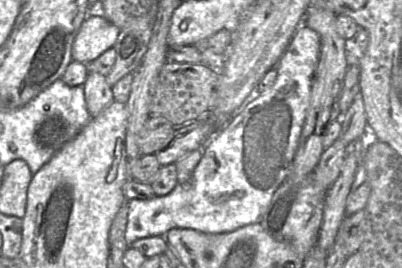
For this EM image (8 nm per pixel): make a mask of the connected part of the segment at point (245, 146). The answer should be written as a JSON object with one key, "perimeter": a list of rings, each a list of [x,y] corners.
{"perimeter":[[[301,22],[277,65],[273,86],[254,101],[245,103],[227,123],[220,128],[202,149],[202,158],[190,181],[181,183],[166,196],[148,200],[127,201],[128,222],[125,240],[130,246],[138,239],[165,236],[173,228],[186,228],[206,234],[221,234],[260,222],[275,192],[291,173],[292,163],[299,145],[306,115],[310,106],[313,74],[320,54],[318,33]]]}

